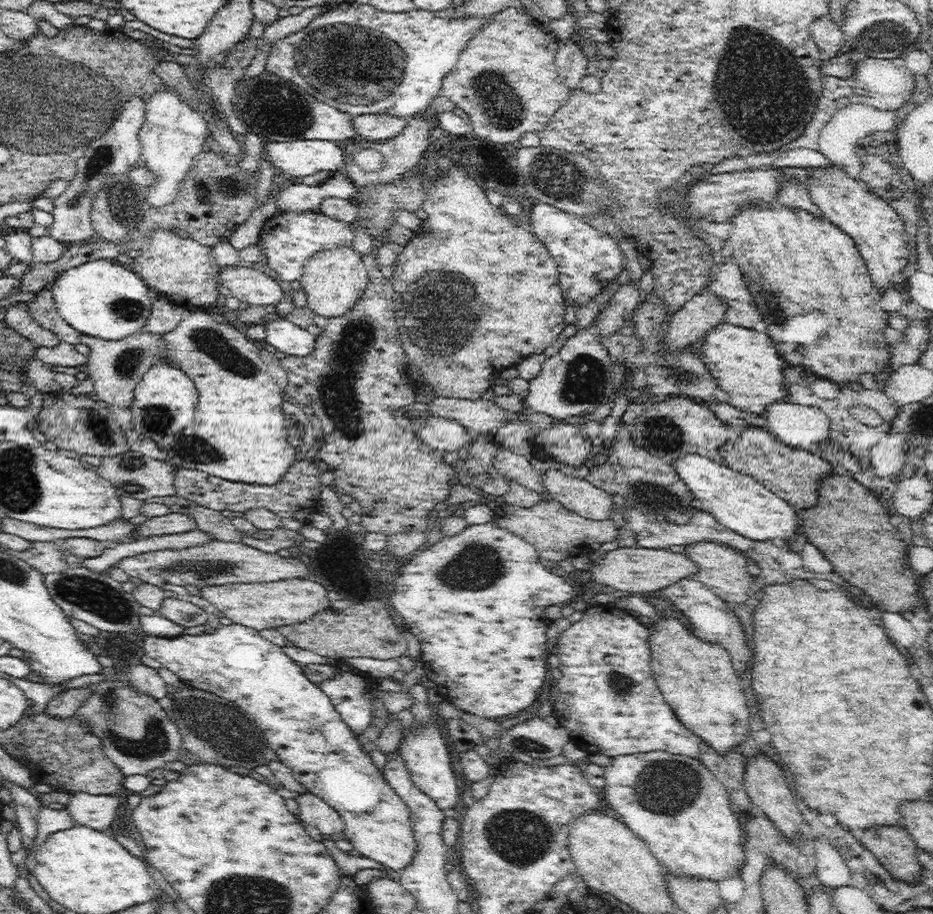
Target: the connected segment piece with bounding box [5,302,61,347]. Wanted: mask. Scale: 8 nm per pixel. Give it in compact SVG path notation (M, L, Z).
M16 302L6 307L5 320L22 336L29 338L39 346L53 347L61 340L55 332L40 325L28 309L29 302Z

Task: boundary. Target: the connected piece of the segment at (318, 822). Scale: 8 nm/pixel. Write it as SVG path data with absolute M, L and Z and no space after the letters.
M306 792L295 799L299 806L298 818L315 826L321 834L340 834L344 830L344 823L338 811L320 797Z

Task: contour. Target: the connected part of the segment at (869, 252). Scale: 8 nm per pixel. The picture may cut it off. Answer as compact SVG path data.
M837 164L815 168L807 187L823 218L854 239L874 286L880 290L892 287L892 276L906 268L910 257L907 232L899 214L882 197L874 195L865 181L850 178Z

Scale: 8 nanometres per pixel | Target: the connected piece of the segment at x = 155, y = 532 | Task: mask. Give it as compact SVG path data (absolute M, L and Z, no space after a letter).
M170 513L164 516L149 517L149 520L137 525L136 537L163 536L166 534L180 534L188 530L198 530L192 516Z

